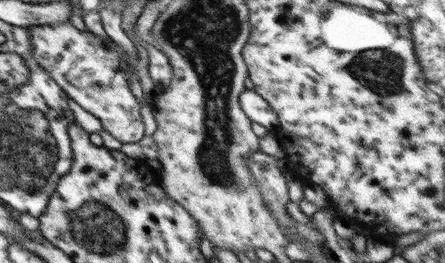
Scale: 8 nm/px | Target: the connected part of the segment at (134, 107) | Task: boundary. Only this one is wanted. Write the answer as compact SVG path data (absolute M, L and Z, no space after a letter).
M53 22L52 24L41 24L40 26L24 26L24 29L31 34L31 54L42 69L50 73L53 81L84 110L91 112L102 123L103 130L109 132L118 142L138 143L144 139L144 121L140 113L140 103L130 91L128 77L125 73L125 62L134 74L134 67L138 60L131 58L129 54L109 38L104 42L103 38L96 36L88 30L78 30L69 22Z

